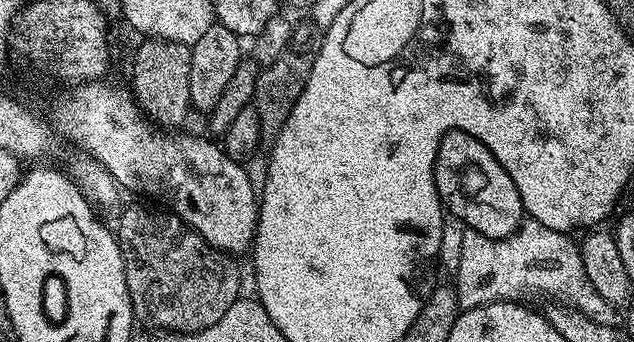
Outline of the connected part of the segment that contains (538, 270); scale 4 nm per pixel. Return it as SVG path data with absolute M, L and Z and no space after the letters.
M532 220L522 221L515 233L505 238L488 238L483 232L465 229L455 275L458 307L470 310L489 302L525 300L528 294L538 294L541 298L553 298L549 300L578 310L592 322L613 326L616 318L618 321L618 311L616 314L614 303L603 300L603 296L591 288L587 272L583 272L578 243L571 239L569 234L560 234L558 230Z

